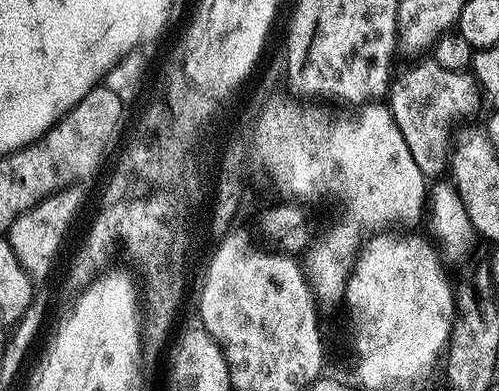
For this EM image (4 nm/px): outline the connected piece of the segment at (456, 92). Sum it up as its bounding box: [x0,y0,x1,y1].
[390,60,482,180]

